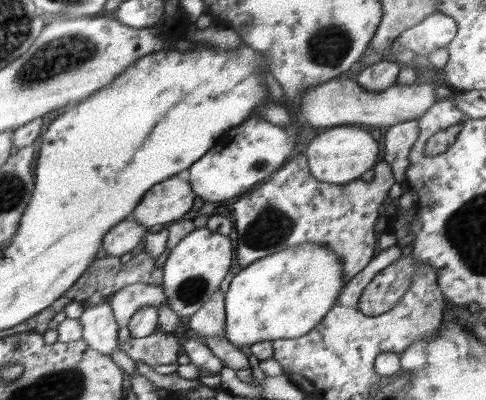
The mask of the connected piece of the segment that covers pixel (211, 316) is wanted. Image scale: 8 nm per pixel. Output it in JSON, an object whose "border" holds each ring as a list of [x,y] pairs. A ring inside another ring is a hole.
{"border":[[[220,290],[215,296],[189,320],[190,328],[198,336],[225,337],[225,297]]]}

